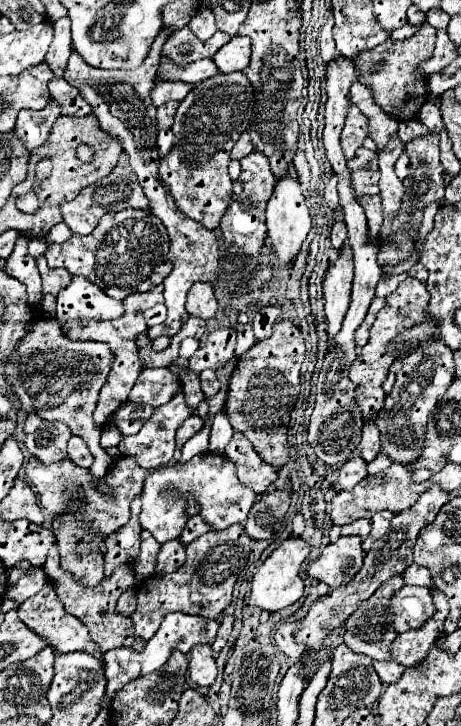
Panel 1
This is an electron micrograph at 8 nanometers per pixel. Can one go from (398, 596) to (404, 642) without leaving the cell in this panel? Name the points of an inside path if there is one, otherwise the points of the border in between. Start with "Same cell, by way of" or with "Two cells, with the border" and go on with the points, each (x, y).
Two cells, with the border (398, 634), (423, 628), (423, 625), (426, 625), (435, 616), (437, 609), (433, 602), (431, 588)

